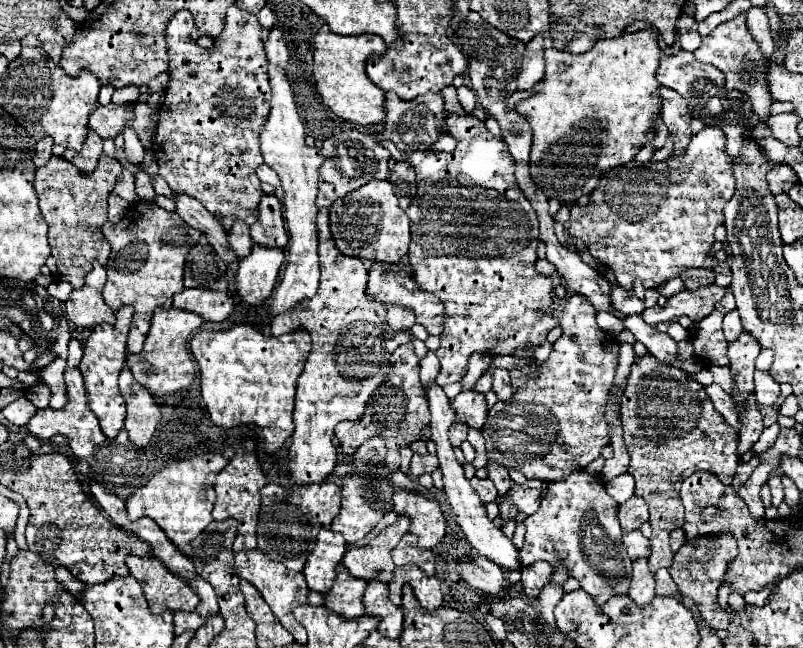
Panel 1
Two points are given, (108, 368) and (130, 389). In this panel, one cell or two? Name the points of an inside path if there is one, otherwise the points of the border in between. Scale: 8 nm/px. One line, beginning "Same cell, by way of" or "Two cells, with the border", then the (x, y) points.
Two cells, with the border (125, 429), (127, 408), (125, 400), (119, 391), (118, 378), (122, 368), (126, 366)

